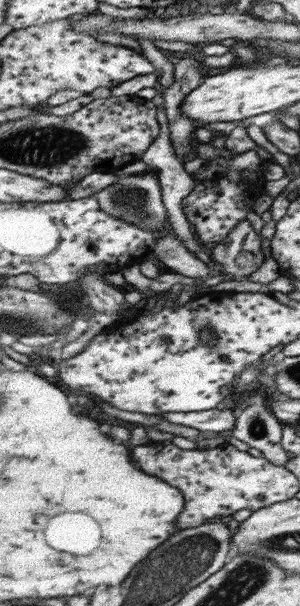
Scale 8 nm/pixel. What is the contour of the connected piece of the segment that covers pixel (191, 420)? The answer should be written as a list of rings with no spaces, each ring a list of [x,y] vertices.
[[[210,409],[192,414],[164,414],[170,422],[180,422],[184,426],[192,426],[206,433],[221,433],[234,426],[235,411],[231,409]]]

